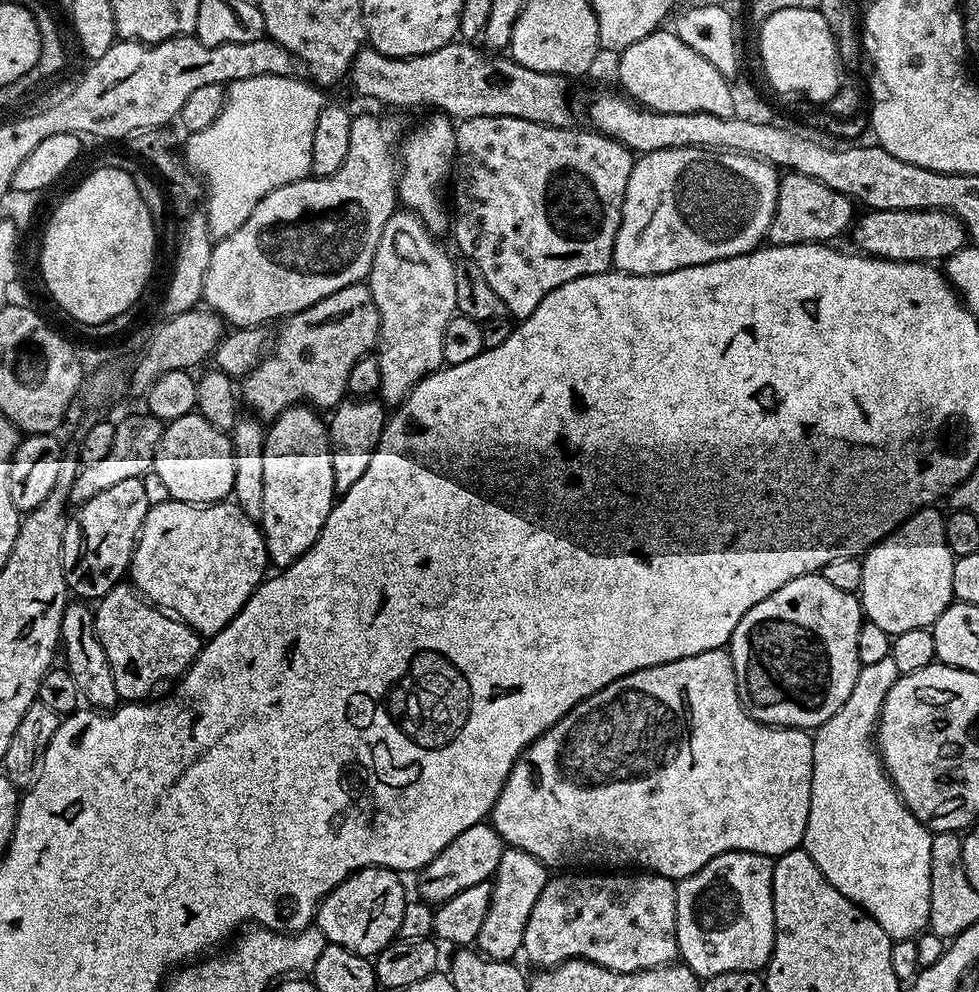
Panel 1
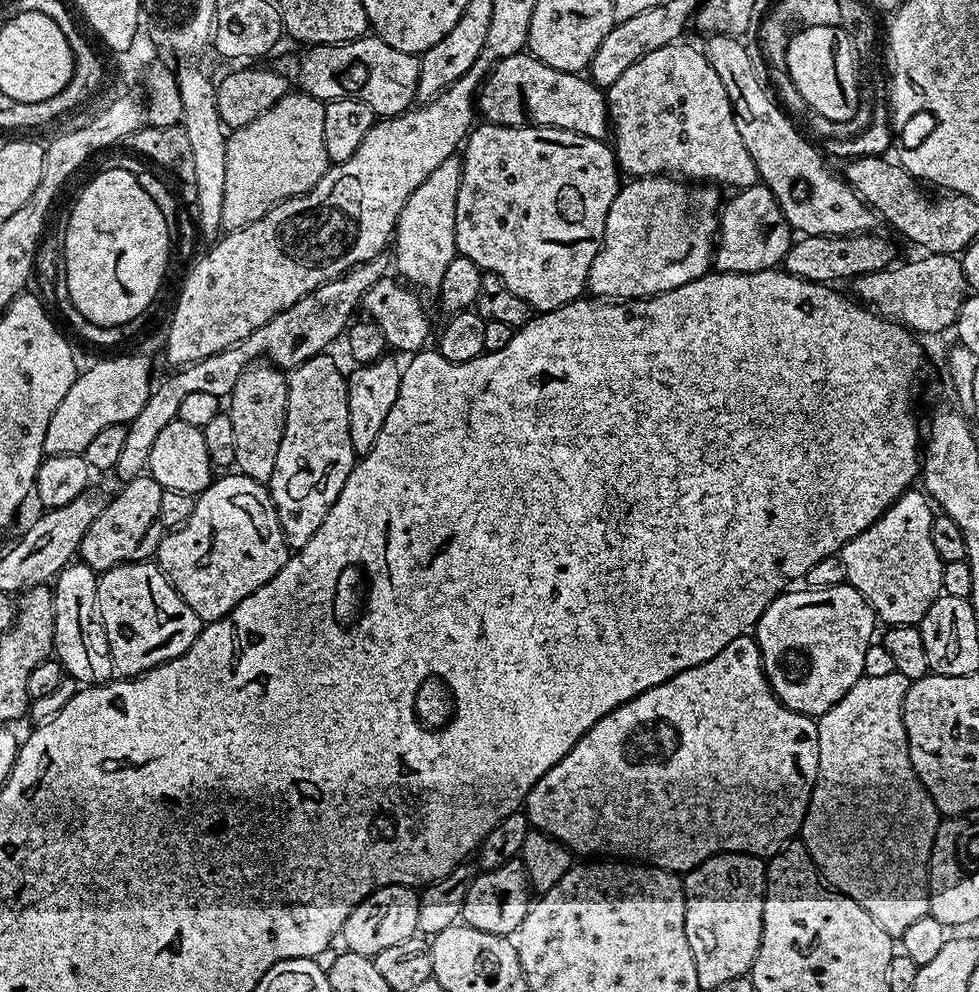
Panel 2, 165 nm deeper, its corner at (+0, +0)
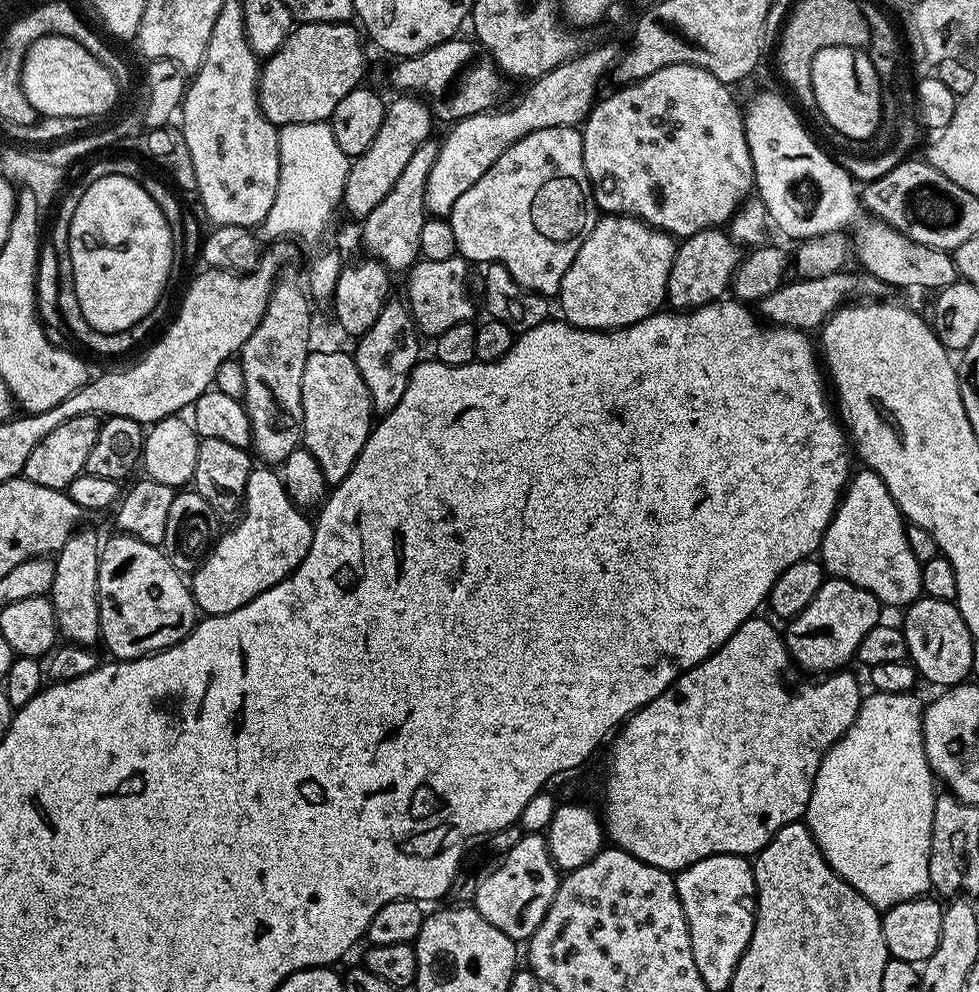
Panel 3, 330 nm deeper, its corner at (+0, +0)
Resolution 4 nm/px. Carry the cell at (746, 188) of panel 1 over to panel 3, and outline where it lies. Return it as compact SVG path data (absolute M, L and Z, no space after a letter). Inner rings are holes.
M601 215L586 242L582 242L578 258L574 258L570 270L566 270L562 278L558 301L560 300L560 308L564 311L561 312L563 319L576 328L611 330L636 324L642 318L661 311L668 294L670 266L676 257L677 247L677 241L668 233L651 228L634 216Z

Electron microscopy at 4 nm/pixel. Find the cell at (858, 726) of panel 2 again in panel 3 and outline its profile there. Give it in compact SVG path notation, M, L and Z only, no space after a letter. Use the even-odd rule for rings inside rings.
M872 690L869 693L861 699L850 730L846 730L843 738L820 759L806 823L824 855L824 861L847 884L854 886L862 898L869 900L878 910L887 910L898 902L923 896L932 888L930 838L938 788L924 749L922 722L925 705L922 700L920 704L912 692L882 694Z

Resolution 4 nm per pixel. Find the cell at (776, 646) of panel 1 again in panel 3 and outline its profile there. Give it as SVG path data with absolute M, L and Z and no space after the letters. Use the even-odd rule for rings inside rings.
M825 579L822 590L814 594L814 602L810 602L810 606L802 610L802 614L787 621L786 631L783 633L784 644L793 661L805 673L831 674L843 669L847 665L844 663L855 657L862 638L870 634L875 624L881 623L880 611L882 605L874 594L854 586L848 580Z

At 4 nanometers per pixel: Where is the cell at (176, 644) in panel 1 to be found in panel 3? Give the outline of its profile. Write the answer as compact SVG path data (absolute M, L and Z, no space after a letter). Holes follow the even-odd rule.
M115 534L109 540L103 541L100 549L100 561L98 562L98 598L100 599L100 640L110 651L116 660L137 660L143 656L150 656L154 652L160 652L163 648L172 648L184 640L198 623L198 609L196 601L192 598L191 587L186 583L185 577L165 557L160 548L150 546L133 536Z

